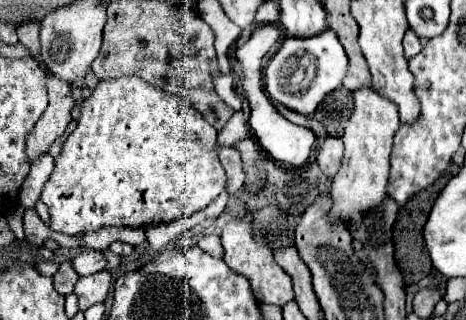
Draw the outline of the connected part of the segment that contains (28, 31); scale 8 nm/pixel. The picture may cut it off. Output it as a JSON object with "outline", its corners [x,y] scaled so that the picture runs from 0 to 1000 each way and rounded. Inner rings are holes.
{"outline":[[[62,66],[36,84],[41,128],[67,159],[71,184],[84,184],[84,66]]]}

